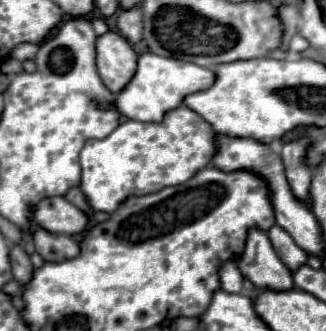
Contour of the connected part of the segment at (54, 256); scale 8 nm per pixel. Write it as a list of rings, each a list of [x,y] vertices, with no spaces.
[[[39,228],[33,232],[33,242],[37,254],[41,254],[45,262],[63,262],[79,254],[79,242],[67,234],[53,234]]]

